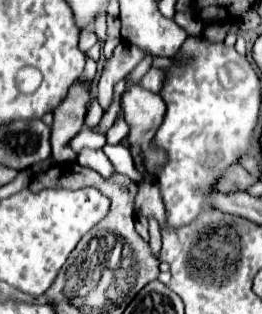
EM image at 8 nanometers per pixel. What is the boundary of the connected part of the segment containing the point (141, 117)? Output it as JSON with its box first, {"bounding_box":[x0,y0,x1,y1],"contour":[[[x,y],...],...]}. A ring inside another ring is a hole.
{"bounding_box":[120,83,166,175],"contour":[[[130,83],[124,95],[120,97],[122,101],[122,115],[130,125],[130,153],[134,157],[134,163],[140,173],[152,175],[152,169],[156,169],[156,153],[152,153],[152,133],[160,127],[160,121],[164,119],[166,113],[166,103],[160,95],[152,95],[150,91],[142,89],[142,85]]]}

